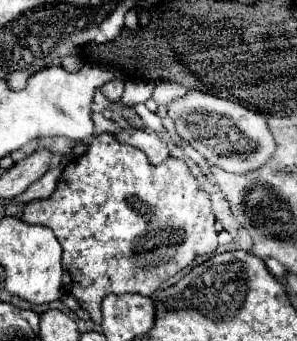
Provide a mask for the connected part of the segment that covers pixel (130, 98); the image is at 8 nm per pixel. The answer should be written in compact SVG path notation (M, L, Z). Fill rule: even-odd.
M128 81L126 83L126 89L124 89L124 103L134 107L136 103L144 103L152 91L150 91L150 83L148 81L140 81L140 83L134 83L134 81Z

